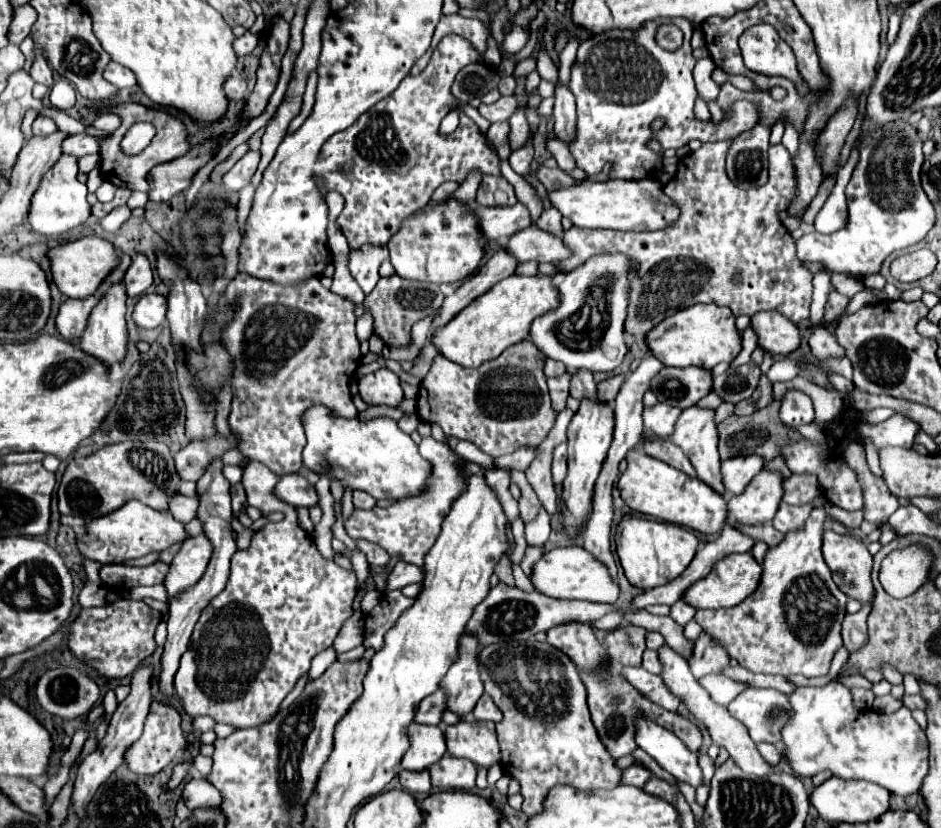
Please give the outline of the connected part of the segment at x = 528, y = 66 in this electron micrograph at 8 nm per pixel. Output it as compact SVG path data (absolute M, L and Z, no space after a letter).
M528 57L519 62L513 75L515 75L518 80L523 80L529 73L531 73L531 71L534 71L535 69L536 59L533 57Z

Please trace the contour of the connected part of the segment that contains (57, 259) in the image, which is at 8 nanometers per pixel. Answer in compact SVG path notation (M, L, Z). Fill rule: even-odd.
M83 237L83 239L49 249L47 259L51 263L53 281L57 289L67 297L79 299L79 297L91 295L99 287L99 283L105 279L105 275L117 265L117 251L109 241L101 237Z

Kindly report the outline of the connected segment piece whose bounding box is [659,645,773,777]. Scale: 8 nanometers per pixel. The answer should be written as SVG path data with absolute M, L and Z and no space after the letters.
M667 645L659 649L659 659L661 659L661 663L663 663L663 673L661 673L661 677L665 679L665 685L667 685L677 697L681 697L681 701L683 701L683 703L687 705L687 709L695 715L695 719L709 729L709 735L711 735L713 743L723 745L723 747L729 751L729 755L733 757L733 761L735 761L745 773L751 773L751 775L757 775L757 777L763 777L763 775L773 773L773 767L761 757L761 753L757 751L757 745L755 745L753 739L749 737L745 725L741 725L737 719L729 717L727 709L721 707L721 705L717 705L717 703L709 697L709 693L695 681L691 669L689 669L689 663L687 663L681 655L673 653L673 649L669 649Z

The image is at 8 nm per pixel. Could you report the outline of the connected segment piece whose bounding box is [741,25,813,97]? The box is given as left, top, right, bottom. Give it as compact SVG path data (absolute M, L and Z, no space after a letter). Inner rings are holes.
M757 25L741 35L741 53L751 71L791 79L801 97L813 93L795 65L793 51L771 25Z

